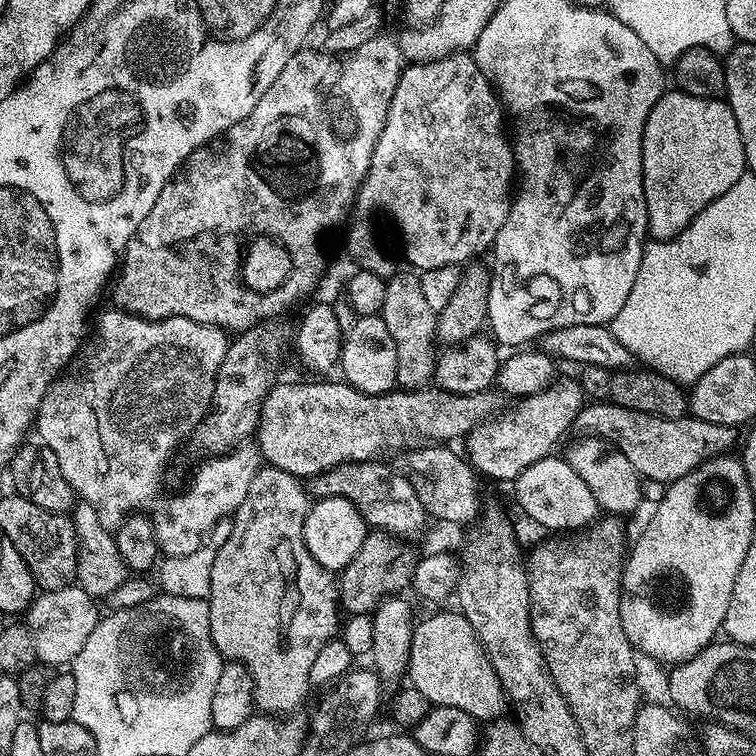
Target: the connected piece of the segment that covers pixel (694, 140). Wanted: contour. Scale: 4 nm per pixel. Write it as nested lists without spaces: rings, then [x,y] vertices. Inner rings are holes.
[[[665,91],[650,110],[642,138],[642,174],[648,236],[673,240],[714,198],[746,174],[742,134],[727,99]]]

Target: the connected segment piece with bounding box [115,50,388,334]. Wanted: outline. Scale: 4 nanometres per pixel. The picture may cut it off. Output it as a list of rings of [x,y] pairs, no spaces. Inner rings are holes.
[[[301,50],[282,66],[282,74],[274,78],[270,90],[258,98],[258,106],[242,122],[230,126],[223,134],[214,140],[209,140],[198,150],[194,150],[188,155],[188,159],[180,165],[180,171],[169,180],[168,185],[158,194],[158,202],[154,202],[154,210],[146,214],[142,226],[132,235],[132,241],[127,244],[122,253],[122,263],[118,268],[118,279],[116,284],[116,300],[121,309],[132,313],[133,316],[143,316],[146,320],[165,320],[181,316],[190,318],[199,324],[209,324],[215,328],[223,328],[232,334],[239,334],[252,328],[256,324],[275,321],[280,318],[287,308],[292,308],[303,296],[308,296],[316,288],[316,283],[320,280],[320,275],[324,272],[324,252],[320,249],[320,239],[327,234],[331,228],[336,228],[344,220],[344,215],[348,211],[353,211],[356,195],[360,189],[360,183],[366,178],[370,158],[374,154],[374,146],[382,134],[382,120],[386,120],[388,113],[382,102],[376,104],[374,100],[368,104],[362,104],[360,108],[360,124],[336,124],[336,114],[334,116],[318,116],[318,108],[310,106],[310,100],[318,96],[316,90],[324,88],[330,84],[330,78],[334,76],[338,64],[334,62],[334,54],[329,54],[323,50],[308,52]],[[244,252],[252,252],[256,259],[256,281],[247,284],[248,272],[244,269]]]

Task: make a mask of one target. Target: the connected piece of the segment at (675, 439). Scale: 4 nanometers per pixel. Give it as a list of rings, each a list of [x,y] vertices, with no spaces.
[[[611,402],[585,403],[574,425],[580,436],[601,436],[618,449],[640,473],[644,480],[657,480],[669,485],[673,480],[693,472],[700,464],[721,454],[733,451],[737,429],[730,424],[706,422],[702,418],[685,414],[678,418],[662,418],[642,410],[630,410]]]

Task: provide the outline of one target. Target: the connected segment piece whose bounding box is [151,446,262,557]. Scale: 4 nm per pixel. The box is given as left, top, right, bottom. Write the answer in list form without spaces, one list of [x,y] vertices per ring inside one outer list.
[[[241,446],[224,456],[205,459],[205,464],[193,474],[188,489],[169,502],[168,512],[151,513],[152,523],[156,525],[156,542],[165,557],[194,554],[211,537],[212,528],[242,506],[242,498],[246,498],[254,474],[262,467],[259,447],[248,447]]]

